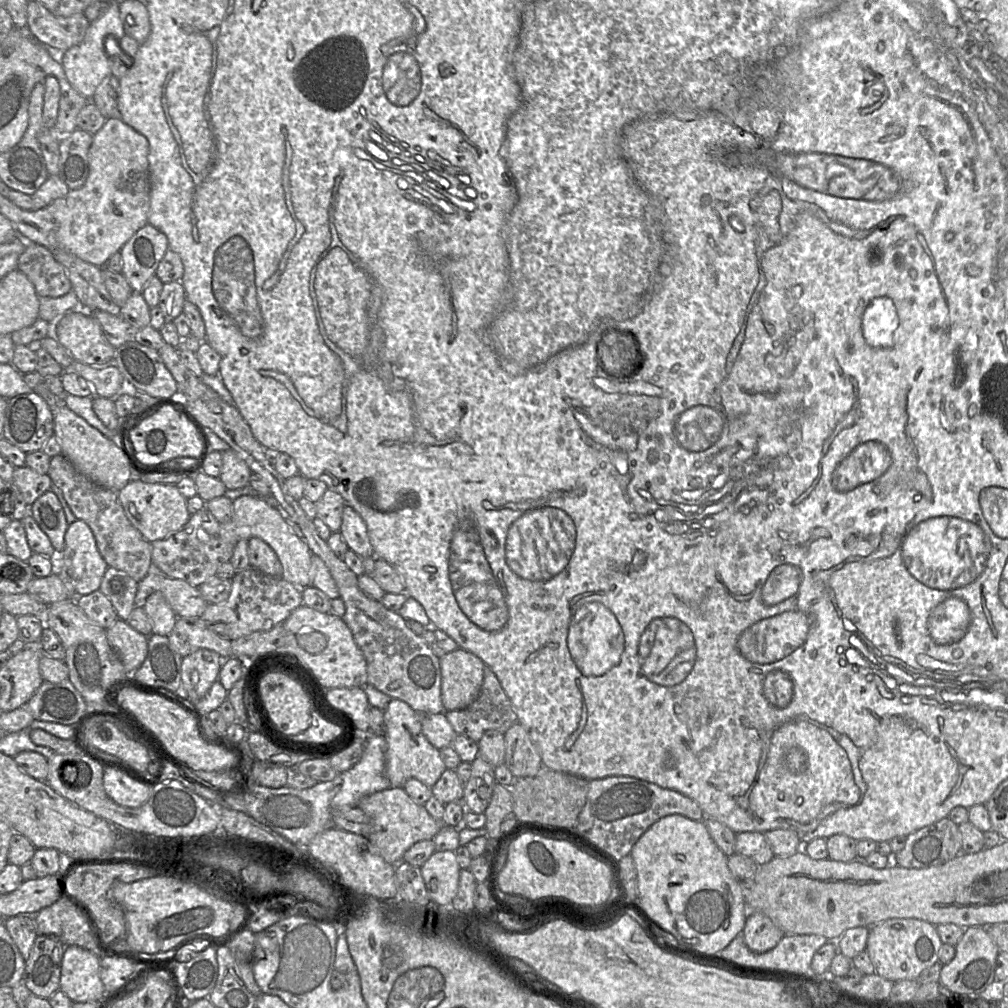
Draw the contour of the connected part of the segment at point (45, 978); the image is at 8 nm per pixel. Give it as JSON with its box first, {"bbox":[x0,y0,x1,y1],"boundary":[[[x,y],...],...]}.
{"bbox":[23,935,66,999],"boundary":[[[37,935],[25,960],[23,976],[32,994],[48,999],[60,989],[61,961],[66,947],[56,939]]]}

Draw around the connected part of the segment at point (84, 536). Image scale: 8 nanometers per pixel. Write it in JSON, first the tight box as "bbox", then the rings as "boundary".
{"bbox":[57,520,109,596],"boundary":[[[82,520],[71,523],[65,533],[65,547],[58,553],[57,572],[61,580],[70,589],[72,596],[83,596],[100,589],[104,574],[109,567],[100,554],[90,527]]]}

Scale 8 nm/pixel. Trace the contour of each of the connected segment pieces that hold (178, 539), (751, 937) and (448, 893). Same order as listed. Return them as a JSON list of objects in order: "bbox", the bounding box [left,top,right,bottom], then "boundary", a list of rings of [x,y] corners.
[{"bbox":[151,495,312,588],"boundary":[[[242,495],[232,501],[232,518],[228,523],[218,522],[206,508],[192,514],[188,522],[173,535],[151,542],[152,564],[165,575],[181,579],[193,586],[200,586],[216,576],[219,567],[229,562],[234,548],[241,539],[258,537],[277,554],[282,565],[282,578],[298,588],[311,585],[312,553],[305,542],[295,535],[282,511],[271,497]]]},{"bbox":[743,911,784,953],"boundary":[[[748,911],[743,928],[743,937],[747,947],[756,953],[773,949],[784,933],[773,921],[759,911]]]},{"bbox":[420,851,461,907],"boundary":[[[435,851],[420,868],[431,903],[450,907],[458,890],[461,870],[455,851]]]}]

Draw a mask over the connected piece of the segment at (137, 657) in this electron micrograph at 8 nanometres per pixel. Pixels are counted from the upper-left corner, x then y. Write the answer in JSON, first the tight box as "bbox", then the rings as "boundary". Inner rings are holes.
{"bbox":[106,618,149,673],"boundary":[[[119,618],[106,629],[106,636],[127,673],[135,673],[147,657],[149,636],[143,635]]]}

